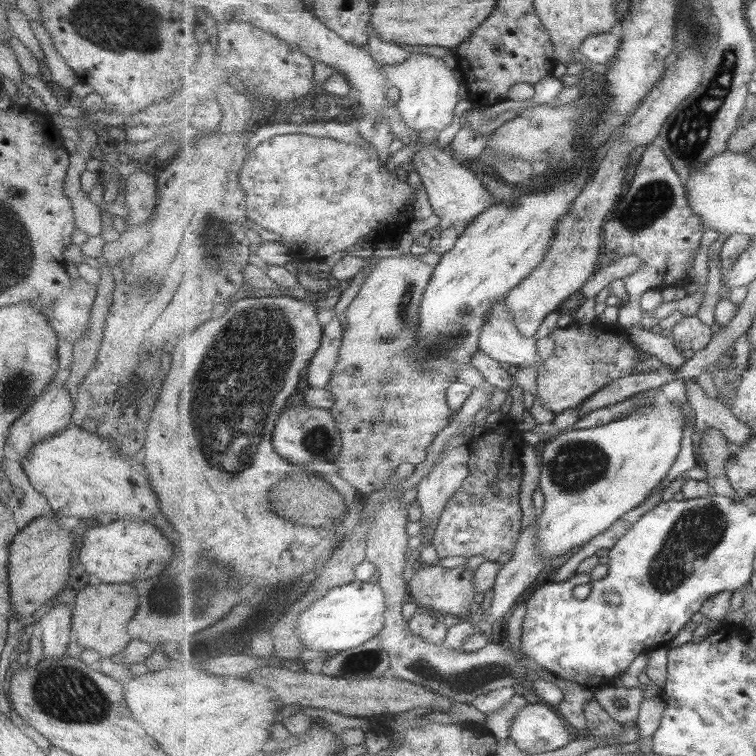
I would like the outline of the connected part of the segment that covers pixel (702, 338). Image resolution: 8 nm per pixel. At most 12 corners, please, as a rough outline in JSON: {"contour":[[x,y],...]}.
{"contour":[[696,315],[683,316],[672,329],[681,350],[699,351],[715,332]]}

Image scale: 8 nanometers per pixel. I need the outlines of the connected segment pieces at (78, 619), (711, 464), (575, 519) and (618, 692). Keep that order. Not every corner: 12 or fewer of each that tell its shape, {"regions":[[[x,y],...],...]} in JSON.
{"regions":[[[128,583],[85,586],[71,612],[80,647],[123,652],[139,605]],[[717,428],[702,435],[700,463],[718,494],[744,499],[727,474],[736,450]],[[683,404],[573,427],[542,453],[541,555],[610,530],[668,478]],[[609,684],[600,705],[618,723],[636,724],[646,692]]]}

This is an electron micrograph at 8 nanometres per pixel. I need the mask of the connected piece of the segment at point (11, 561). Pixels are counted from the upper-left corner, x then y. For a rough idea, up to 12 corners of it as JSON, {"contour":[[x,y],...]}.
{"contour":[[35,518],[11,542],[14,616],[66,587],[74,537]]}

